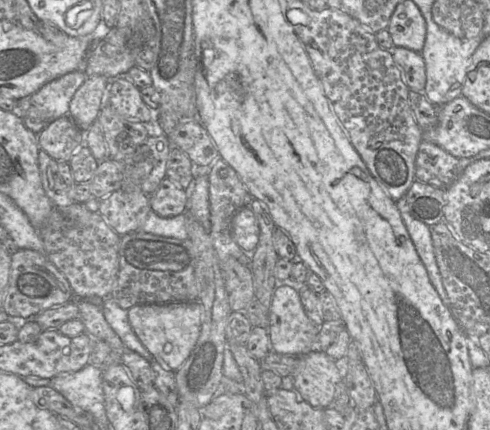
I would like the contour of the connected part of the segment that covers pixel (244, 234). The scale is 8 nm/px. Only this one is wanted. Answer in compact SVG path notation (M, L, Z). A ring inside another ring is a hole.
M243 207L235 213L231 221L232 237L247 254L252 254L258 244L260 228L250 207Z

